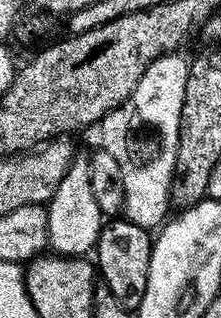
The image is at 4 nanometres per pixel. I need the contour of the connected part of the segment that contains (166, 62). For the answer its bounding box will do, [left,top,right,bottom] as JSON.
[98,52,190,228]

